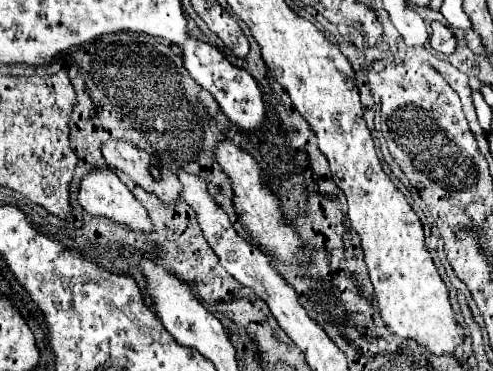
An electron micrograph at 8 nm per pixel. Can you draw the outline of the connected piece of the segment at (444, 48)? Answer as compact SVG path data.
M433 21L433 23L431 23L431 47L433 47L437 53L451 55L451 53L455 53L455 49L457 49L457 37L453 35L453 31L451 31L447 25Z

